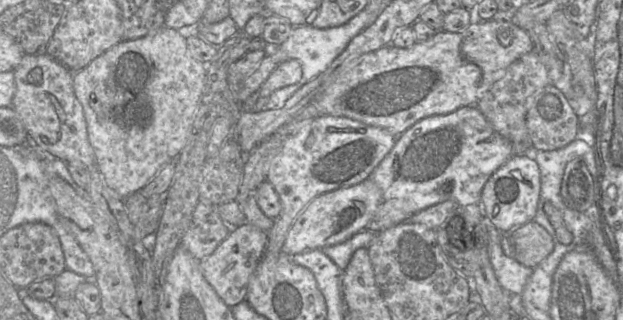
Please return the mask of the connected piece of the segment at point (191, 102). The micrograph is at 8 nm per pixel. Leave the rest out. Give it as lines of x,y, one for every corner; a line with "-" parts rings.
163,26
144,37
121,40
73,74
74,93
83,107
95,166
107,186
123,199
139,192
164,165
175,162
191,132
206,83
207,67
192,57
187,34

